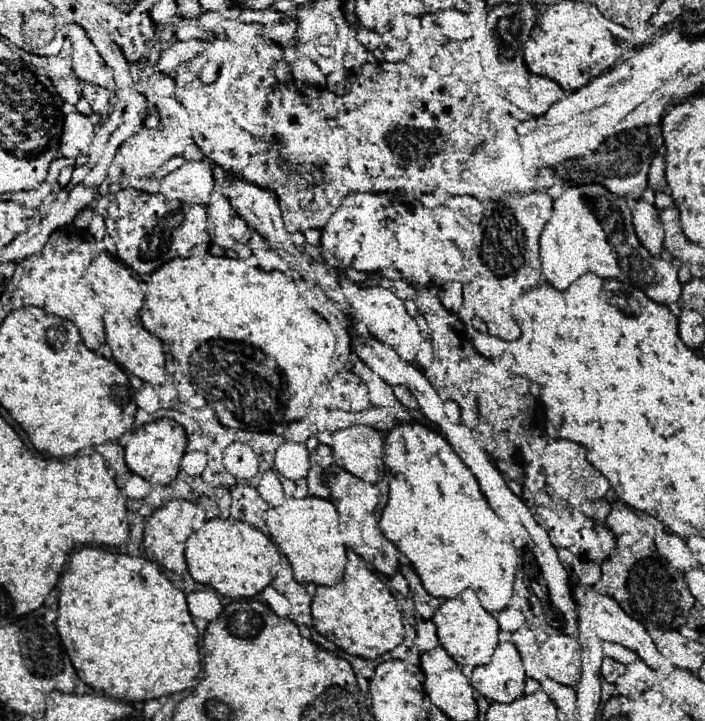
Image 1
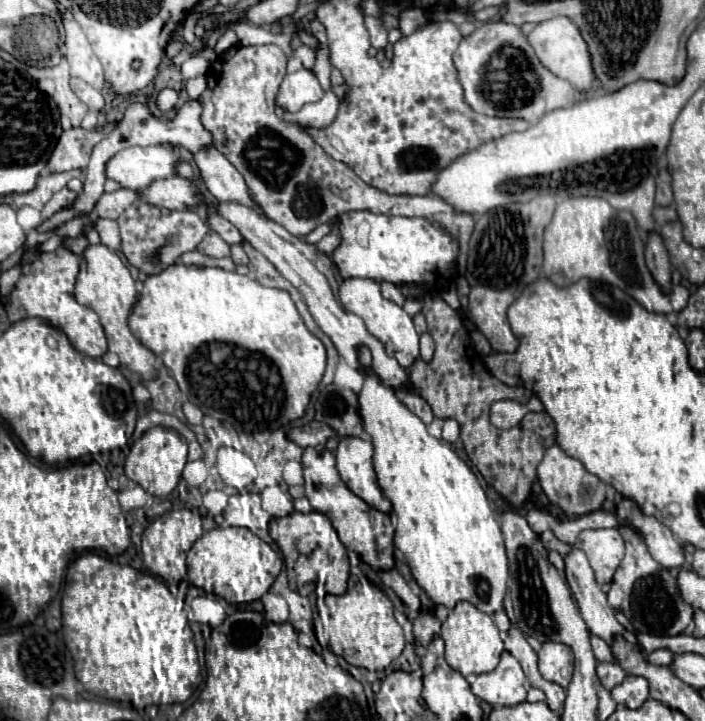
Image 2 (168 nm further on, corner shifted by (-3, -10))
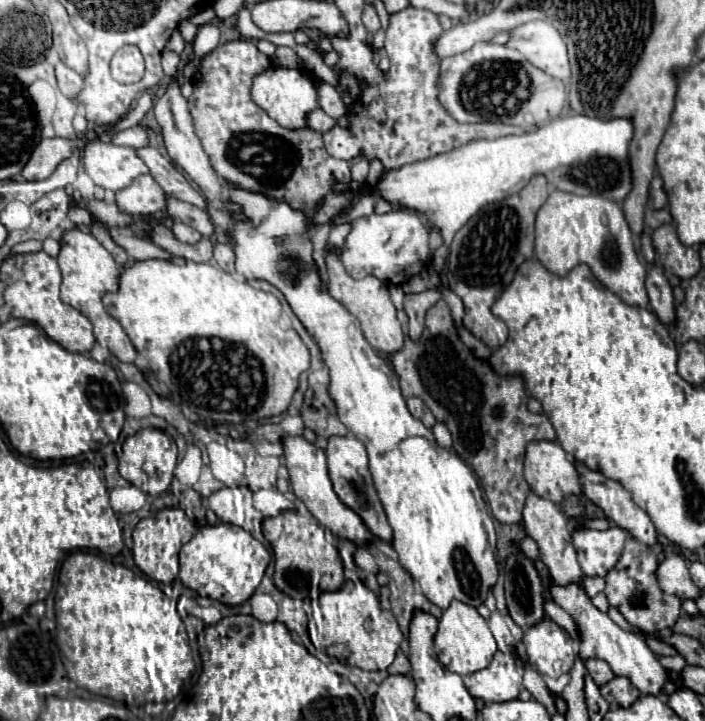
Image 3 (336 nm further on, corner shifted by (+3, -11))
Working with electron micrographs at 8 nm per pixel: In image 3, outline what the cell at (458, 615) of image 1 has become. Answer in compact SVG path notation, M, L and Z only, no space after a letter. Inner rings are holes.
M453 601L447 607L445 615L439 619L439 631L435 635L435 655L439 663L445 665L449 671L455 671L459 675L469 675L485 669L495 653L497 653L497 643L489 631L487 621L477 613L475 607L469 607L461 601Z

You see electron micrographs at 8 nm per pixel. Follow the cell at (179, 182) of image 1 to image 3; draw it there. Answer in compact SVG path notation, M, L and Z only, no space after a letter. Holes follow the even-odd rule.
M139 175L129 187L117 191L117 205L129 215L163 213L169 195L151 175Z

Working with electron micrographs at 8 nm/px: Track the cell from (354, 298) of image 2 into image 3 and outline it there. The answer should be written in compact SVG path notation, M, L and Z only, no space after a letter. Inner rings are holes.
M335 253L327 255L327 273L329 273L329 293L335 301L339 301L351 315L355 315L361 323L363 335L369 341L369 345L383 355L393 355L397 351L403 349L405 343L405 333L403 333L403 325L397 319L397 311L393 301L389 299L389 291L385 287L385 283L381 283L375 277L365 277L365 279L353 279L347 275L341 259Z

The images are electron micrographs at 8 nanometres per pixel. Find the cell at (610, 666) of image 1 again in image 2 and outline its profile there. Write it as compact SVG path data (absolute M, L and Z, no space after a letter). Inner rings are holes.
M599 662L597 664L597 676L601 680L601 684L611 690L613 686L621 684L623 678L627 676L627 672L617 664L617 662Z

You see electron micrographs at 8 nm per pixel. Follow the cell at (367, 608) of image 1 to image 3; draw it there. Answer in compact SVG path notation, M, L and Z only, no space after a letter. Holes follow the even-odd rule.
M347 579L339 591L325 593L312 600L311 607L313 613L308 621L308 633L316 649L365 671L387 669L393 663L403 635L393 613L381 607L371 589L365 585L357 587Z

